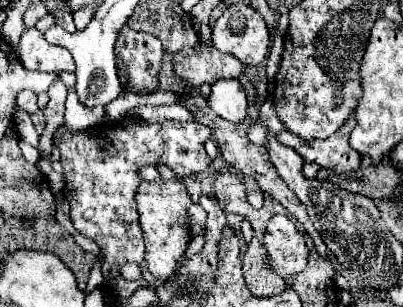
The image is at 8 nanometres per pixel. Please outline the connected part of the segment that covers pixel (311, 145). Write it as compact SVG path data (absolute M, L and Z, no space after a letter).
M351 116L331 138L315 142L303 142L295 138L295 134L285 130L277 134L277 142L293 148L305 162L315 162L321 168L329 168L339 174L353 172L361 164L361 154L349 146L349 134L355 128L355 124L357 120L355 116Z

